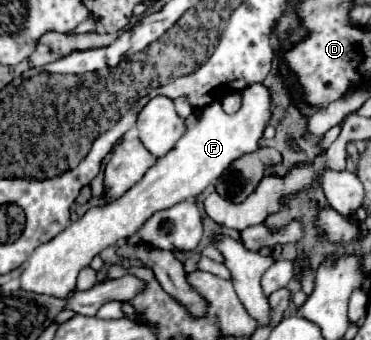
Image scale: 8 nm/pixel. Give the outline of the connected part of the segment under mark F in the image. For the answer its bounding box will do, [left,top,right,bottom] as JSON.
[19,82,271,298]

